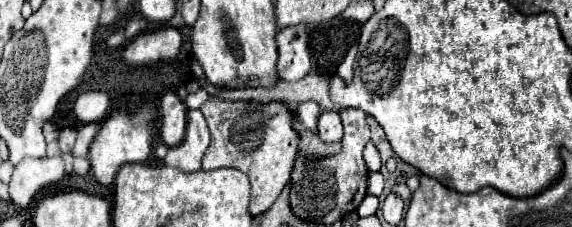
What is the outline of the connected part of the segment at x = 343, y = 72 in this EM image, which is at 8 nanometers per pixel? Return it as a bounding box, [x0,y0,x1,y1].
[338,47,356,85]

